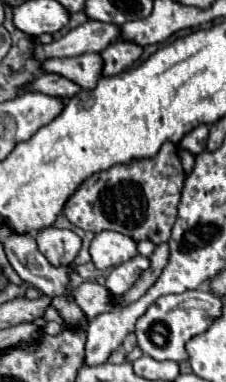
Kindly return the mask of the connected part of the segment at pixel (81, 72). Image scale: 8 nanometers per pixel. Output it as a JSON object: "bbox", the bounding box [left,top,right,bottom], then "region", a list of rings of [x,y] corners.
{"bbox":[43,54,103,88],"region":[[[81,54],[81,56],[69,56],[69,58],[53,58],[43,64],[45,72],[61,74],[81,88],[95,88],[97,80],[103,74],[103,60],[101,54]]]}

